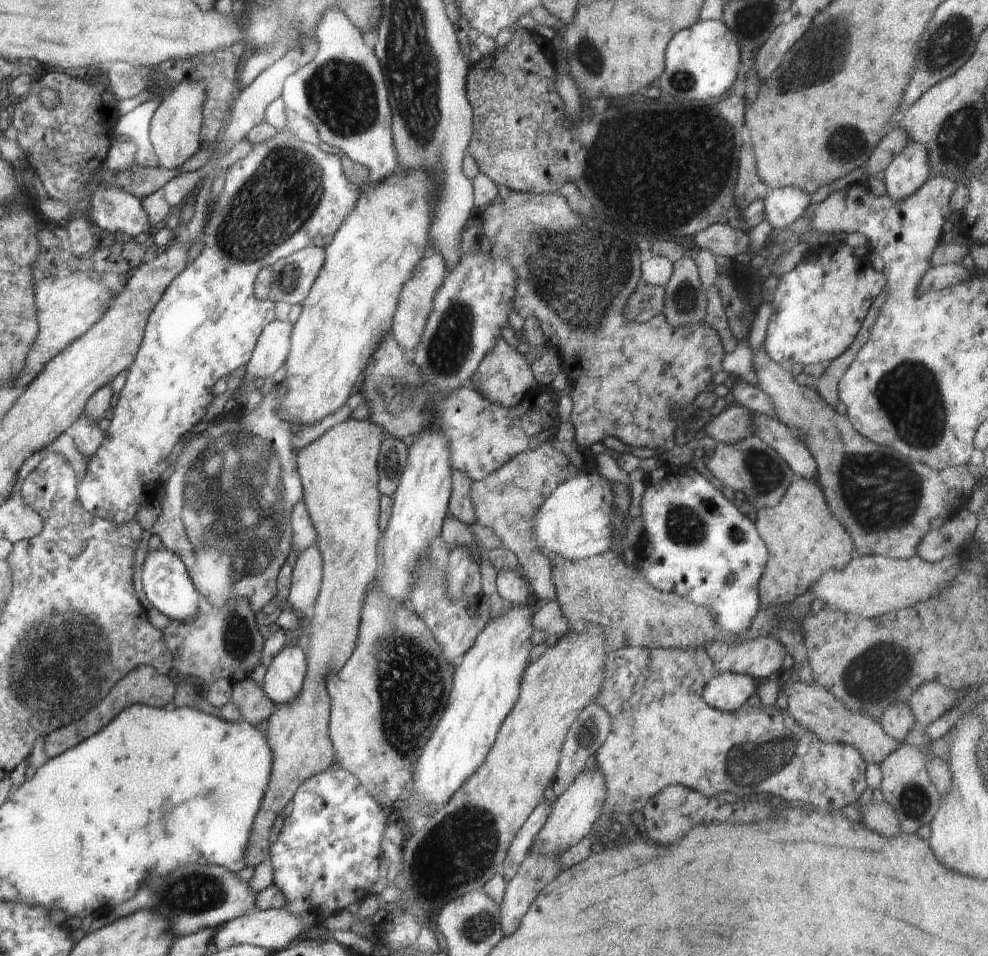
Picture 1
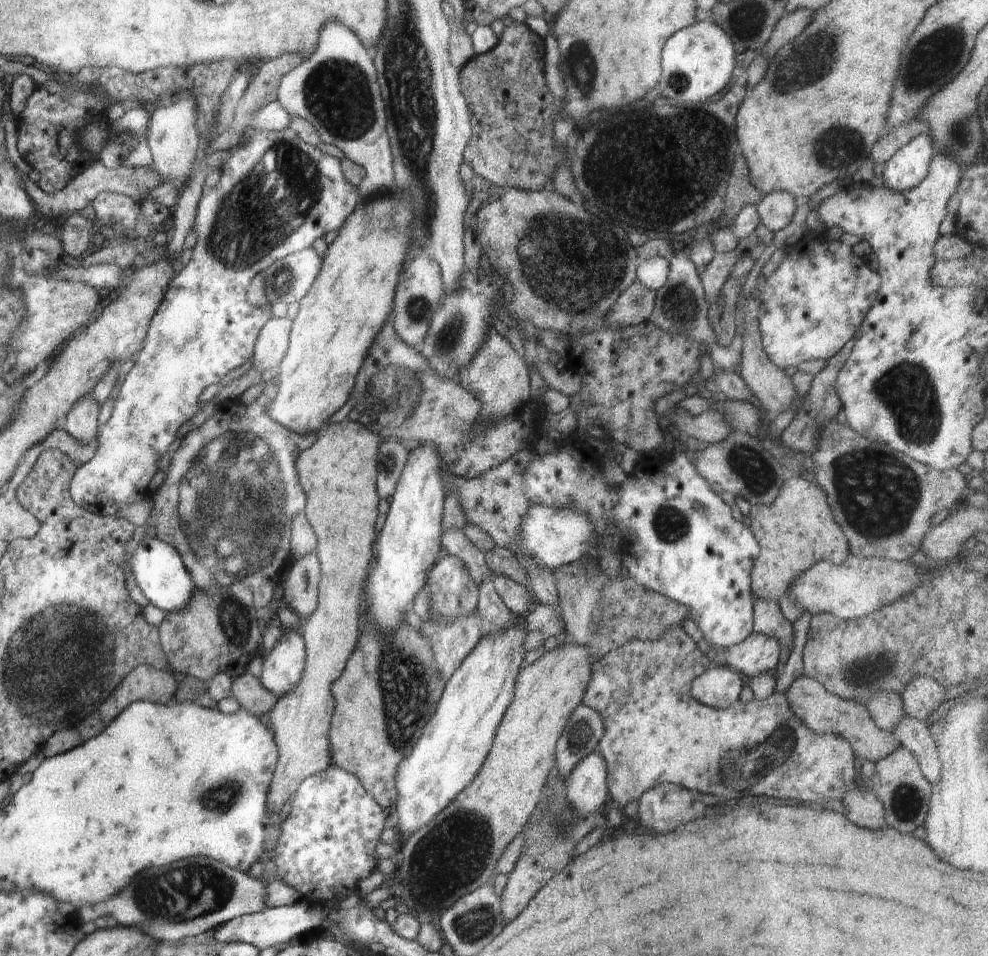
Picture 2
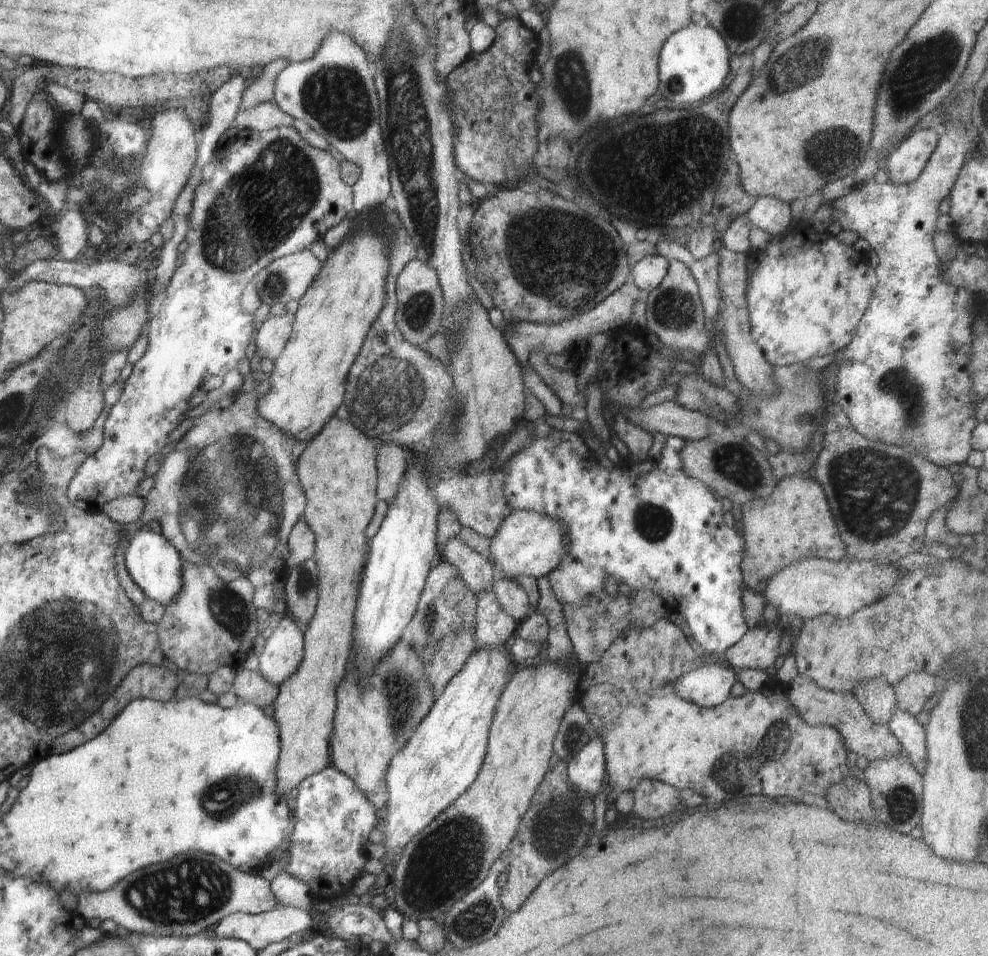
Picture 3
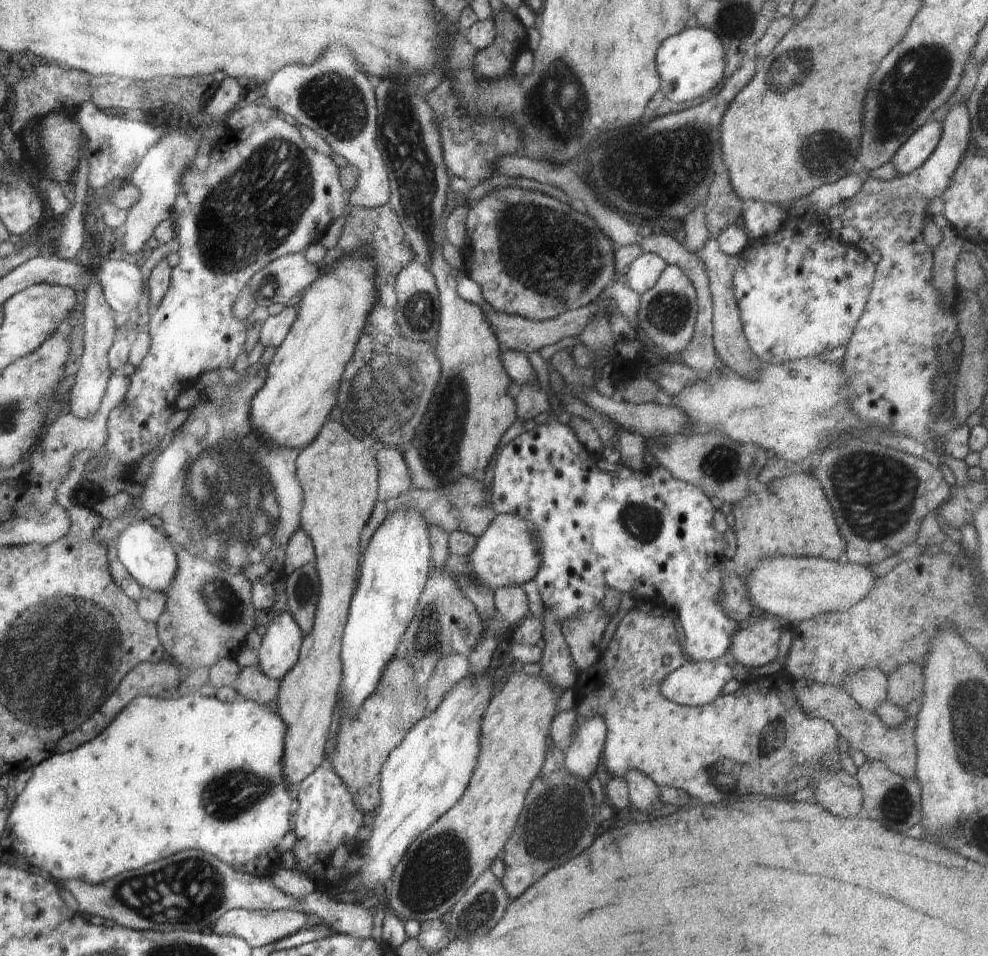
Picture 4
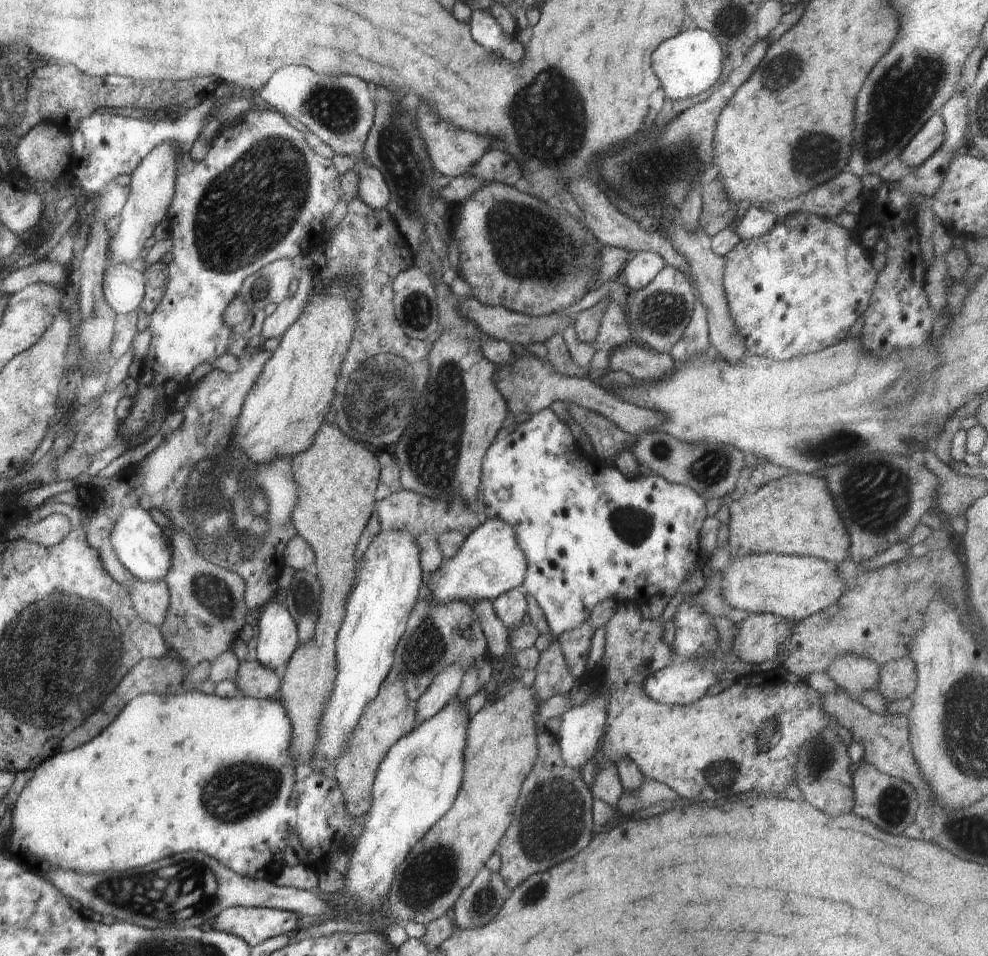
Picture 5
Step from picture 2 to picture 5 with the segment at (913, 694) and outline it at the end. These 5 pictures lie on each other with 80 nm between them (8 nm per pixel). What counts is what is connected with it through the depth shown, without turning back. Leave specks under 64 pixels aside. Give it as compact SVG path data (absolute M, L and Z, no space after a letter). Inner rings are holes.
M909 656L881 666L878 691L886 701L902 701L911 697L916 685L916 665Z

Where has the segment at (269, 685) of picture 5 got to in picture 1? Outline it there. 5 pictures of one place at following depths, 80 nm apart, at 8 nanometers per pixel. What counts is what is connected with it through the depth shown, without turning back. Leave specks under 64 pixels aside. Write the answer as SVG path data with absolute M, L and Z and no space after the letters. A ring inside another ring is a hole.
M246 678L232 685L231 702L238 707L242 718L252 726L263 728L266 720L277 709L275 702L267 697L262 686L253 679Z

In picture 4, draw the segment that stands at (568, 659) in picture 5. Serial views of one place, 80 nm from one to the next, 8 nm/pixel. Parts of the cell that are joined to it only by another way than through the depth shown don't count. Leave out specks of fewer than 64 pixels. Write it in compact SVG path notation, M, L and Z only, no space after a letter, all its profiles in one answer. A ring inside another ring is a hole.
M599 604L590 613L561 622L561 632L578 672L590 669L601 655L600 644L610 614Z

